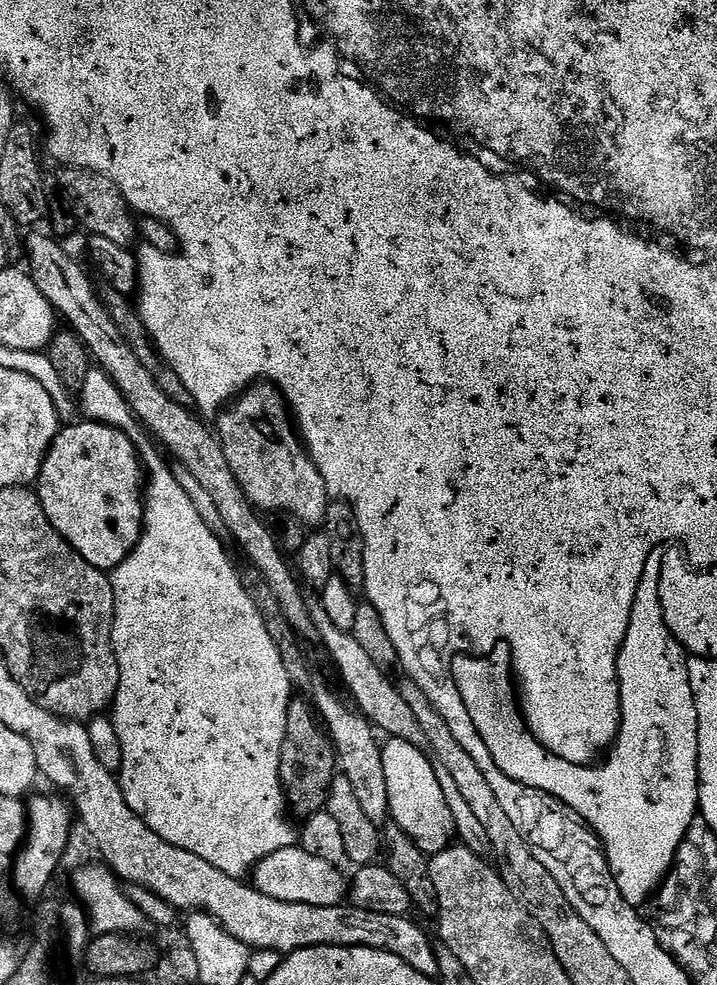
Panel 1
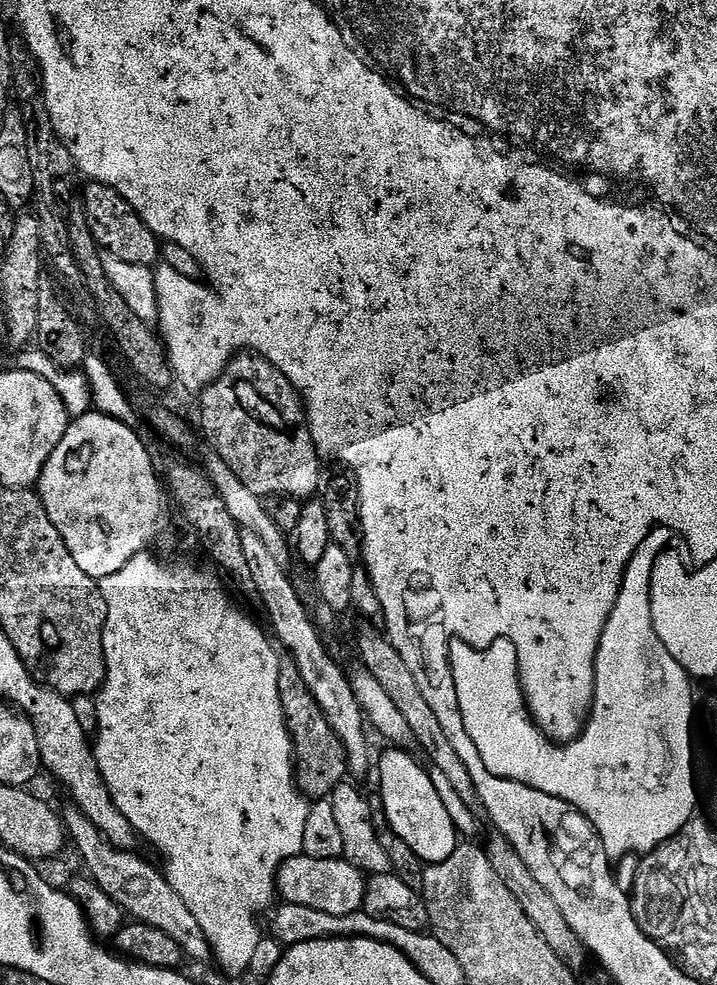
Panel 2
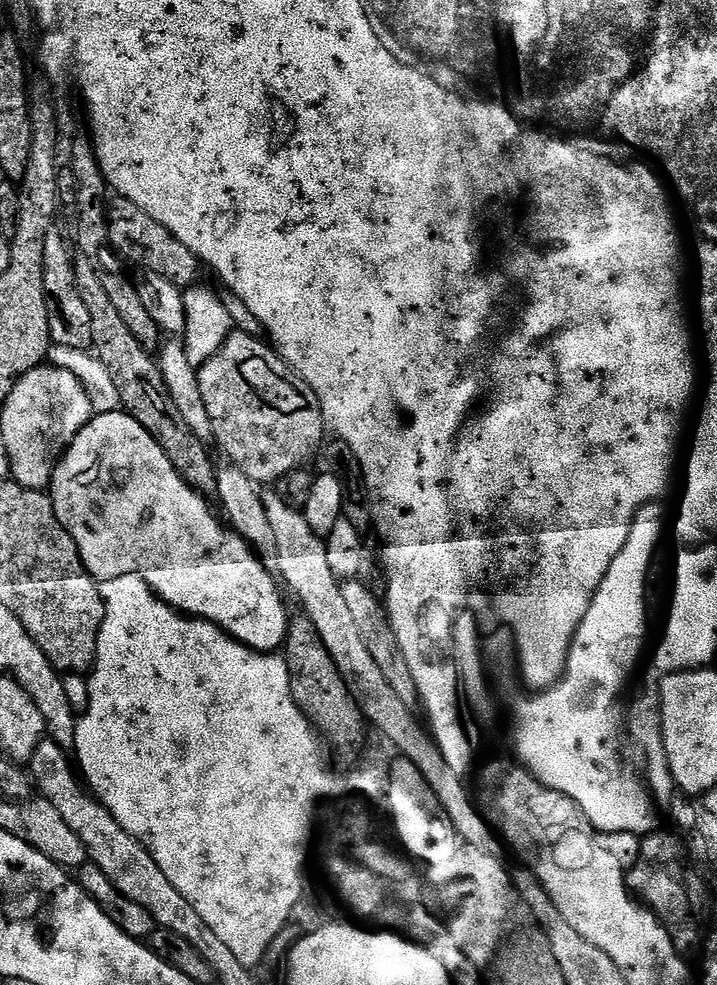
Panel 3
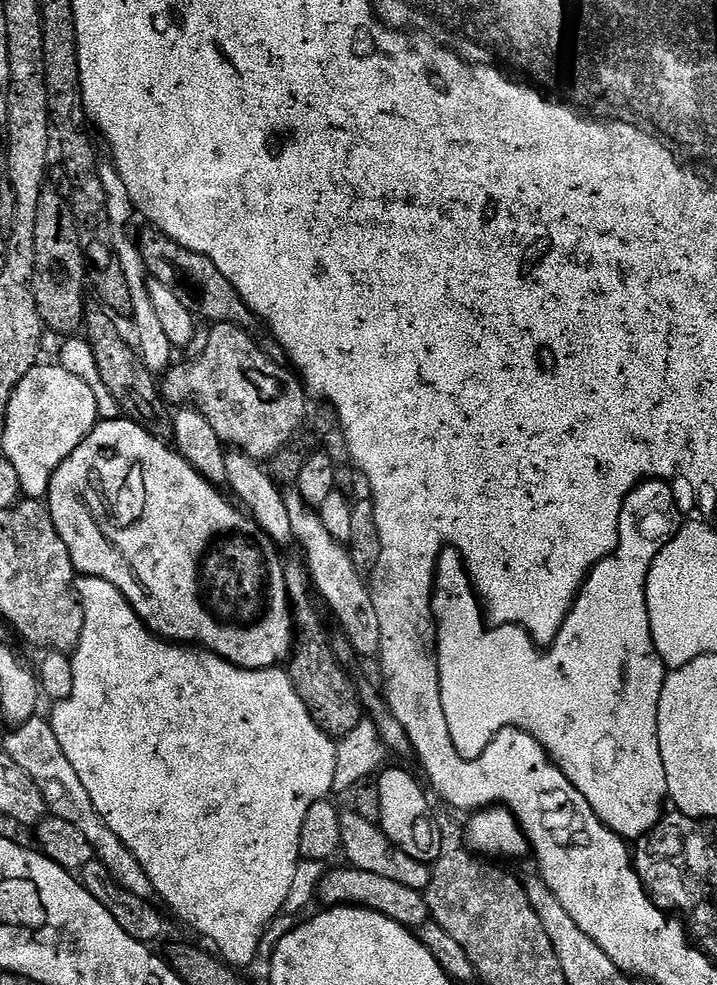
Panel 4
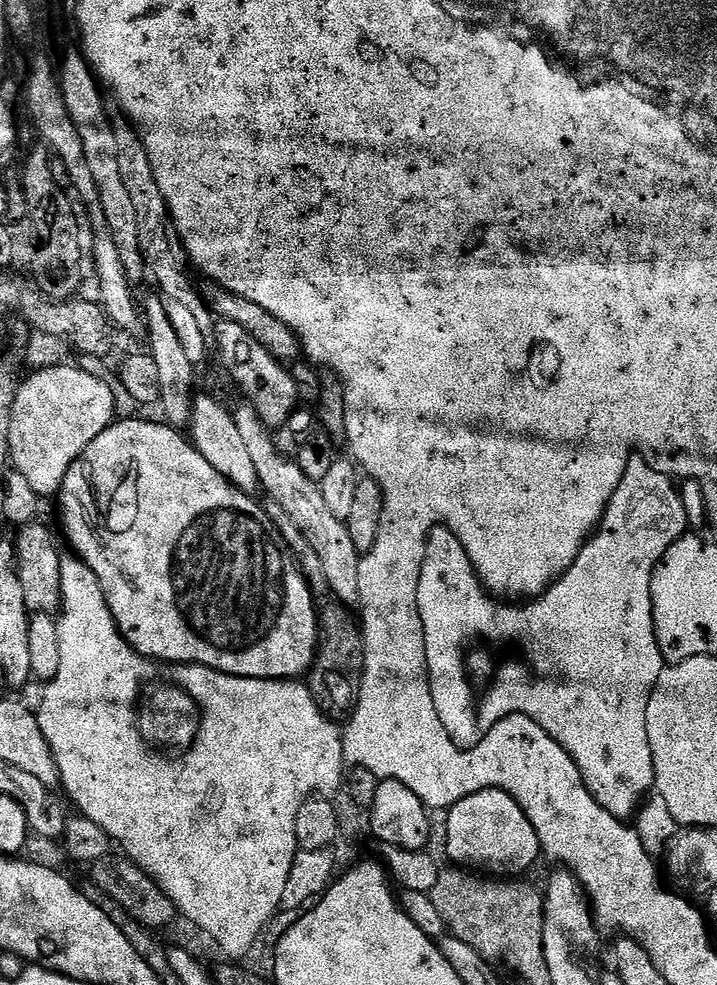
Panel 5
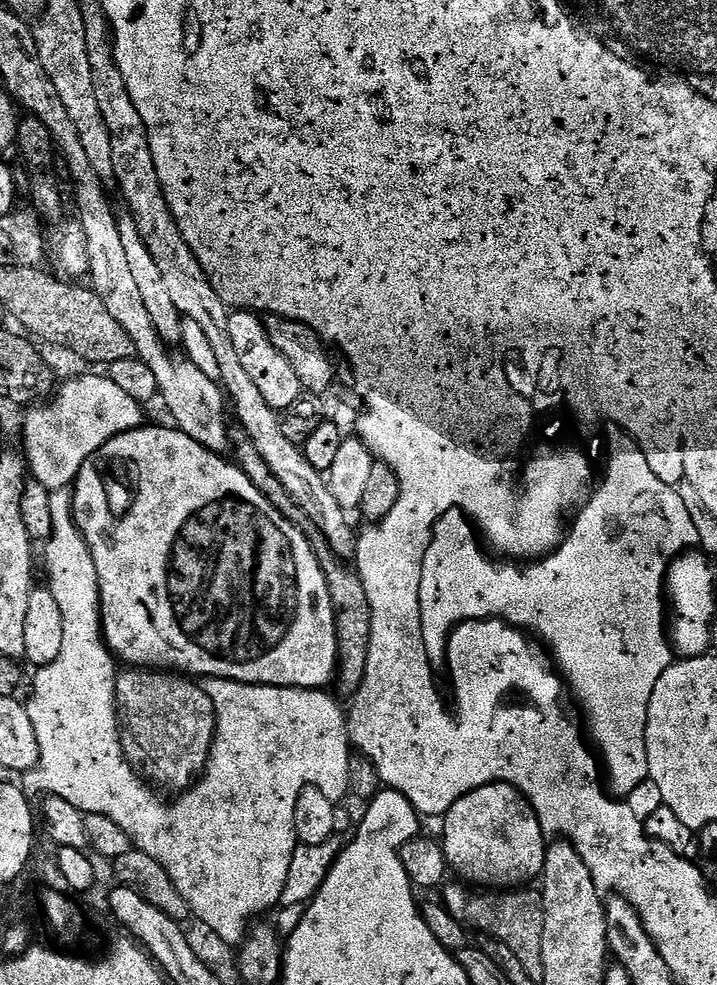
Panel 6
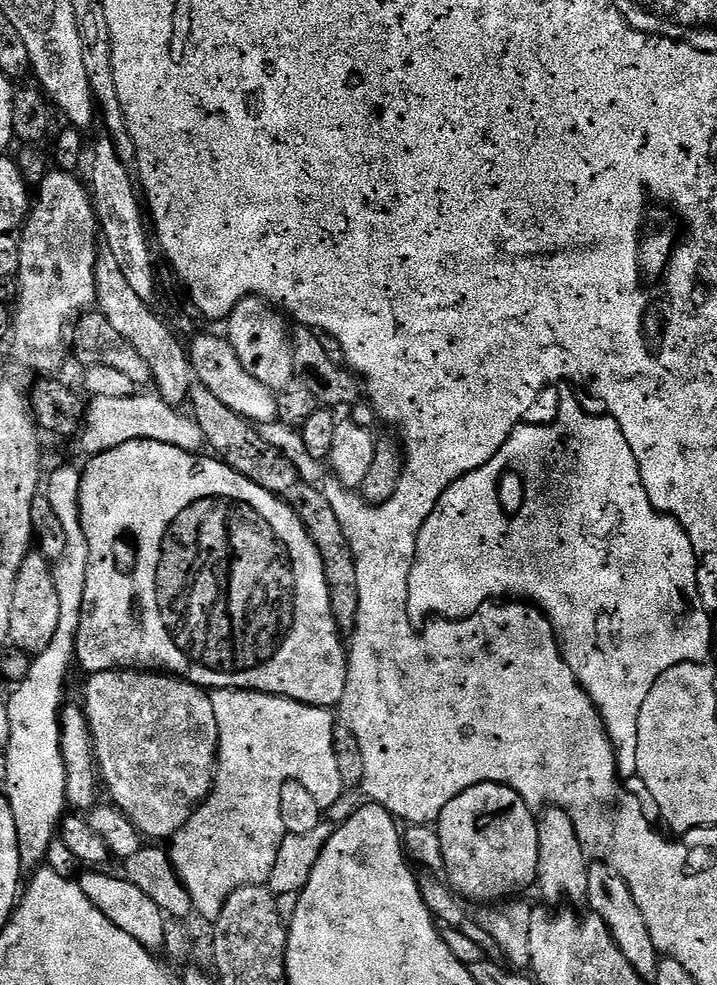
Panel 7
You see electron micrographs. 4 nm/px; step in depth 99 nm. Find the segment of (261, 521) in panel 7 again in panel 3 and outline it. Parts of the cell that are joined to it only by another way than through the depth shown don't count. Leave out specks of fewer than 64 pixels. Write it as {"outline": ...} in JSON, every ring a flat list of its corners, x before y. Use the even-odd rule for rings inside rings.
{"outline":[[124,410,93,415,87,426,73,438,72,444,60,457,56,468,52,471,50,495,58,522,70,534,72,541,76,543,81,565,93,580,103,582,113,580,119,576,139,574,151,586,153,592,160,599,166,601,170,607,184,613,186,616,197,620,208,620,211,624,218,625,226,635,233,636,239,644,244,644,247,648,253,648,255,652,275,653,283,645,284,635,288,633,290,612,284,609,284,600,280,597,282,588,277,577,266,570,263,562,256,557,256,553,239,534,222,523,221,517,217,515,214,508,214,513,212,513,211,506,204,501,207,499,196,489,191,488,178,474,178,470,170,462,170,458,166,458,166,454,162,454,162,446,158,446,158,442,154,442,154,438,150,438,150,434,146,434,146,430,142,430,142,426,138,426,136,419,128,415]]}

